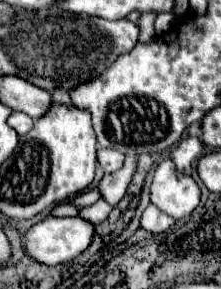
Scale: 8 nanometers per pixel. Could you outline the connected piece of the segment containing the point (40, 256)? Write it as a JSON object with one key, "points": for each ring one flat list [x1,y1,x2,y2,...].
{"points":[[46,217,44,221,32,225,22,237,22,249,26,257,44,265,60,265,72,261,78,253,82,253,92,243,94,225,80,217]]}

